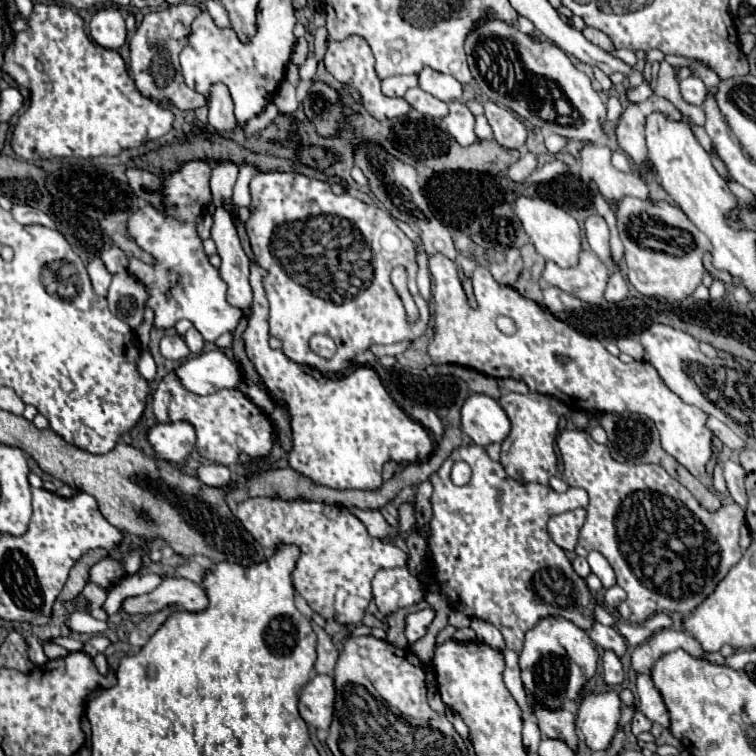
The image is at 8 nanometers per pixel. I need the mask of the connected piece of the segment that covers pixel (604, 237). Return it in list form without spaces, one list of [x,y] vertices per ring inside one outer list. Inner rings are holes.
[[[594,212],[586,218],[584,226],[586,226],[586,238],[588,238],[592,252],[596,252],[606,264],[612,264],[610,262],[610,228],[604,216]]]

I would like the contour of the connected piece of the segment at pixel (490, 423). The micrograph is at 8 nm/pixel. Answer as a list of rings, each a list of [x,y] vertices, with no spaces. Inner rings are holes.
[[[470,394],[462,406],[462,430],[474,444],[502,442],[510,432],[510,420],[498,400],[486,394]]]

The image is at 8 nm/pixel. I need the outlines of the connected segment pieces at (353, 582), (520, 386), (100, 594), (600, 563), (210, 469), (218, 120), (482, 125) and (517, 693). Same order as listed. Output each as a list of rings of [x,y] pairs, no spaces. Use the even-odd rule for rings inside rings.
[[[248,498],[244,502],[238,502],[238,520],[242,526],[254,536],[258,544],[268,548],[270,552],[276,550],[278,544],[296,544],[300,548],[300,558],[296,562],[294,570],[294,586],[304,596],[304,600],[310,604],[314,612],[324,616],[326,620],[334,620],[340,626],[352,626],[360,624],[364,618],[364,612],[372,600],[372,588],[370,582],[374,574],[382,568],[404,568],[408,562],[408,556],[398,546],[388,543],[382,544],[379,538],[372,538],[366,530],[366,526],[344,506],[330,506],[326,502],[296,498],[296,500],[282,500],[282,498]]]
[[[500,378],[500,380],[498,380],[498,386],[504,388],[504,390],[508,390],[508,392],[520,392],[520,394],[526,392],[524,382],[518,382],[518,380],[512,380],[512,378],[504,378],[504,380]]]
[[[88,582],[88,584],[84,586],[84,590],[80,592],[80,598],[86,602],[86,612],[88,612],[92,618],[102,620],[102,622],[108,618],[106,612],[102,610],[102,602],[106,600],[106,594],[108,594],[108,590],[102,590],[100,586],[94,586],[92,582]]]
[[[590,552],[590,554],[588,554],[588,564],[590,564],[592,572],[602,580],[604,588],[610,588],[610,586],[616,584],[614,570],[612,570],[612,566],[608,564],[608,560],[606,560],[600,552]]]
[[[200,464],[196,476],[200,482],[208,486],[222,486],[230,480],[230,470],[222,464]]]
[[[216,84],[214,90],[210,90],[210,110],[208,110],[208,124],[216,132],[234,132],[236,130],[236,118],[232,112],[232,102],[226,86]]]
[[[476,116],[476,128],[474,128],[474,132],[476,132],[476,136],[480,140],[488,140],[488,138],[494,136],[492,128],[490,128],[490,124],[488,124],[488,120],[484,116]]]
[[[504,650],[504,660],[506,660],[506,670],[504,670],[504,684],[510,690],[510,694],[514,696],[514,700],[518,702],[518,706],[522,708],[522,712],[532,712],[522,680],[520,680],[520,666],[518,666],[518,654],[512,650]]]

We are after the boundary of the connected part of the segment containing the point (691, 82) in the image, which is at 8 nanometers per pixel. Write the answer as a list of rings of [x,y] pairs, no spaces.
[[[690,76],[690,78],[684,78],[680,82],[680,90],[682,90],[682,96],[686,102],[692,102],[696,106],[700,106],[704,100],[706,100],[706,94],[708,94],[708,88],[704,86],[704,82],[698,78],[698,76]]]

